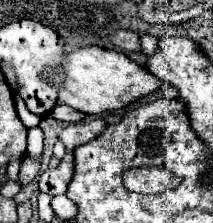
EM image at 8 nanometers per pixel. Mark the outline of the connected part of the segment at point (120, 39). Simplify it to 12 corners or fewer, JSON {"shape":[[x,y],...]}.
{"shape":[[132,31],[112,33],[112,45],[128,53],[140,51],[140,39]]}

